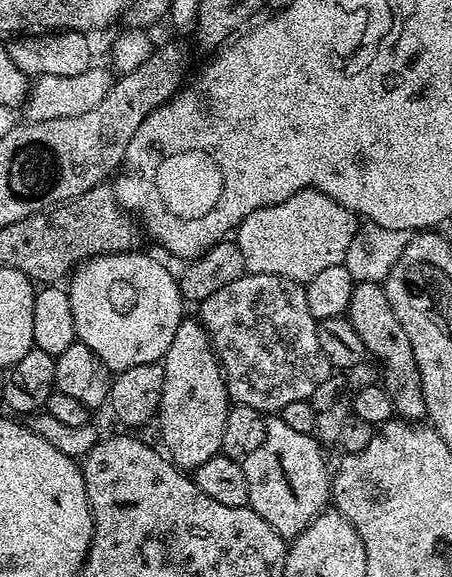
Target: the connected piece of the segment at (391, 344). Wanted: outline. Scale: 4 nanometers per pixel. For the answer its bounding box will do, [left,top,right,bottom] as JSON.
[348,281,427,422]

